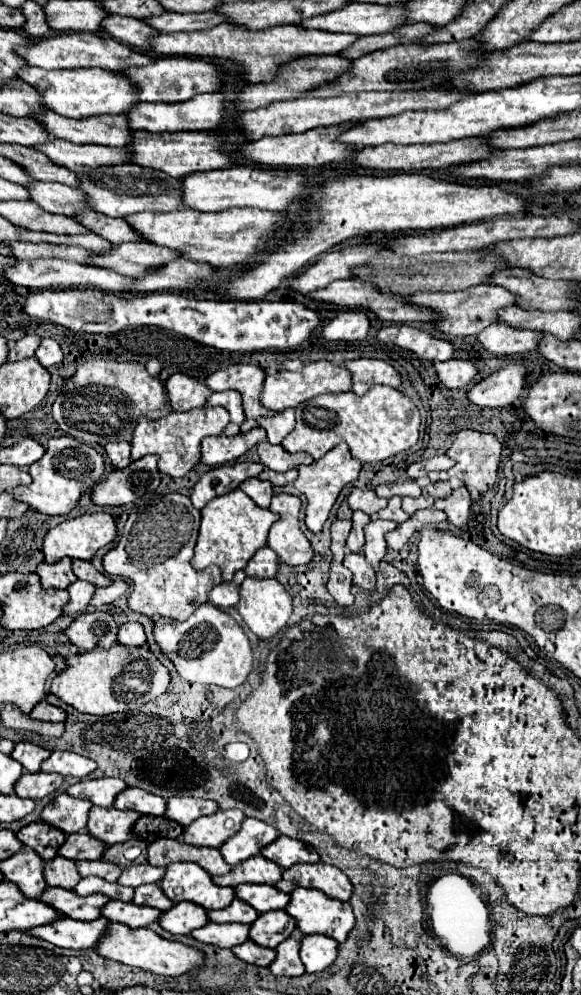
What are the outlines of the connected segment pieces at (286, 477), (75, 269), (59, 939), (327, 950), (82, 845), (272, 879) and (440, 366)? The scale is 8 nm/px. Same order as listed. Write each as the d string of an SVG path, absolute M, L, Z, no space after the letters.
M264 469L264 473L260 475L260 479L266 479L266 481L270 481L270 483L276 485L276 487L290 485L296 477L298 477L298 471L296 471L296 469L286 471L286 473L274 473L274 471L270 471L270 469Z
M34 259L34 261L16 261L14 265L4 267L4 275L14 283L28 287L32 291L40 289L56 289L56 287L74 287L74 285L90 285L96 289L104 289L116 295L122 295L124 287L128 287L134 279L112 273L110 269L100 269L100 267L88 267L76 261L64 261L64 259Z
M60 917L48 925L28 929L26 933L36 939L48 941L56 947L64 947L64 949L94 949L106 925L108 925L106 917L88 921L88 923L76 921L70 917Z
M306 935L302 939L300 957L306 967L306 973L318 973L324 971L332 961L336 959L338 943L324 935Z
M74 833L68 835L66 841L60 845L58 855L72 861L96 861L102 857L102 851L104 851L102 841L88 837L88 833Z
M254 855L238 865L234 865L230 873L220 875L220 877L212 877L212 881L222 887L236 887L240 883L274 885L280 879L280 873L282 873L282 869L274 861L268 861L262 855Z
M450 359L442 363L434 363L434 373L448 389L464 389L472 385L478 371L470 361Z

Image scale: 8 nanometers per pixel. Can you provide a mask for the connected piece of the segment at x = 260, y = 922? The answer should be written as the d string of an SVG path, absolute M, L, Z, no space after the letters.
M268 911L268 913L262 913L250 925L248 939L254 941L256 945L276 949L286 937L290 937L290 933L294 929L296 929L296 925L294 925L292 917L288 917L288 913L284 913L284 911Z

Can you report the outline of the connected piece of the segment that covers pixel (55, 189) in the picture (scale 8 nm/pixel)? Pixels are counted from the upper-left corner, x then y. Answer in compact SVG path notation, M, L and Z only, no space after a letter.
M30 183L26 185L30 193L30 201L34 201L38 207L50 213L62 213L62 215L72 215L78 209L86 209L86 199L82 193L74 187L64 187L60 183Z

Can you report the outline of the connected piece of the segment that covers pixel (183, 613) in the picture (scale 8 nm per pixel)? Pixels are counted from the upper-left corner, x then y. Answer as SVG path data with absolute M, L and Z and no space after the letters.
M168 493L160 497L158 503L128 515L122 537L104 553L102 565L108 575L116 575L132 583L132 593L128 597L128 607L132 611L148 615L154 621L158 617L184 621L198 605L208 601L210 589L222 583L220 569L208 567L204 571L196 571L190 565L198 525L200 511L186 495L180 493Z

